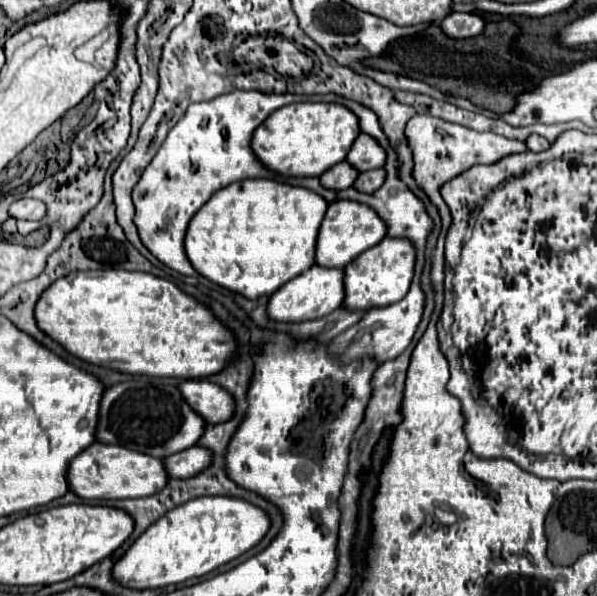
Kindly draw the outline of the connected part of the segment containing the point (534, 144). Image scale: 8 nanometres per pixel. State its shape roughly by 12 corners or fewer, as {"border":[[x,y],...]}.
{"border":[[531,134],[525,144],[531,152],[543,152],[551,144],[539,136]]}

